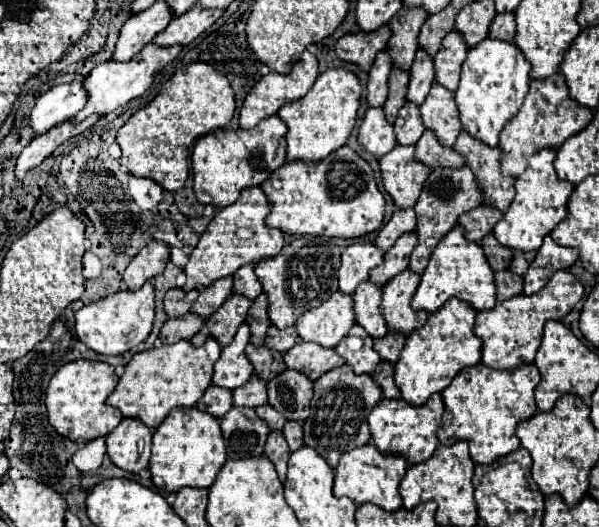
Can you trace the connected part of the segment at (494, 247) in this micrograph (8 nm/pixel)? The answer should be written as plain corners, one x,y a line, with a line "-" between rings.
489,234
481,240
481,248
485,252
485,258
489,262
489,266
497,272
497,270
507,270
513,258
513,252
509,252
509,248
501,248
501,244
497,244
495,236

